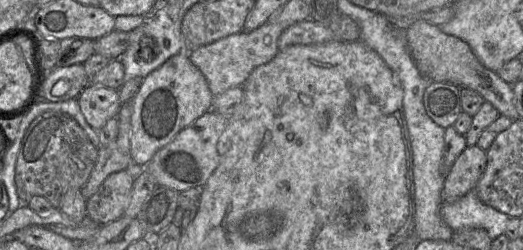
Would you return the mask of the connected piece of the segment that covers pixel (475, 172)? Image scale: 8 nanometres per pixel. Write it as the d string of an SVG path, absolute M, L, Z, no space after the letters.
M478 145L467 146L445 177L442 201L453 202L474 190L487 165L486 151Z

